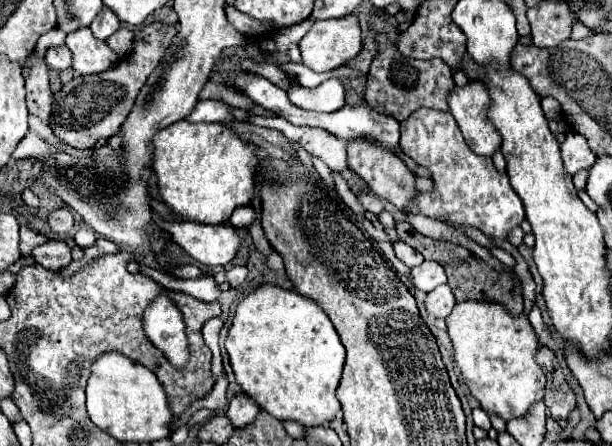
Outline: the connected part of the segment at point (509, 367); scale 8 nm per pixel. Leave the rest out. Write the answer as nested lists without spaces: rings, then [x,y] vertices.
[[[461,302],[445,320],[457,368],[489,416],[499,416],[505,422],[525,416],[531,404],[545,396],[545,374],[533,358],[541,344],[527,316],[511,318],[505,308],[491,302]]]

